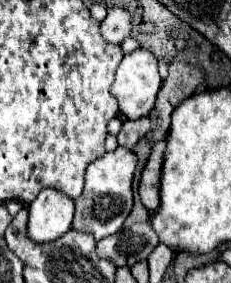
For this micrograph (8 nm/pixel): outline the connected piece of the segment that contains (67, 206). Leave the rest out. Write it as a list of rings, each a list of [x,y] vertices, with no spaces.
[[[44,188],[30,204],[28,236],[34,242],[50,242],[70,230],[74,216],[74,200],[56,192],[56,188]]]

